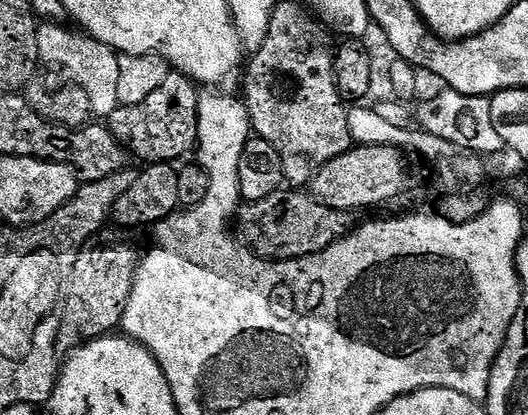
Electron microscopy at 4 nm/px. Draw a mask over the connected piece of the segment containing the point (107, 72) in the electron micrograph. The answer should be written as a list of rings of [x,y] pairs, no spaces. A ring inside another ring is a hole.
[[[41,23],[37,27],[40,64],[50,65],[69,76],[72,84],[87,91],[91,107],[98,118],[108,119],[119,105],[119,55],[111,47],[84,31],[68,29],[65,23]],[[77,32],[77,33],[76,33]]]

